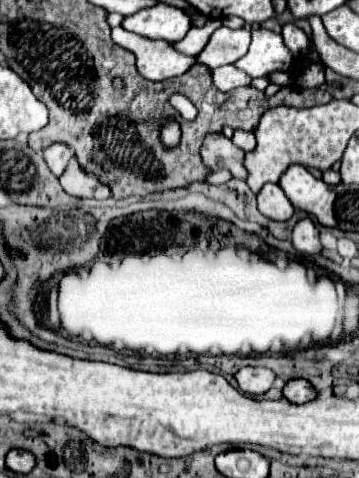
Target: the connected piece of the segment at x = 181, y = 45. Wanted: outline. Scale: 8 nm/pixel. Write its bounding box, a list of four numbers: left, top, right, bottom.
[173,20,221,56]

